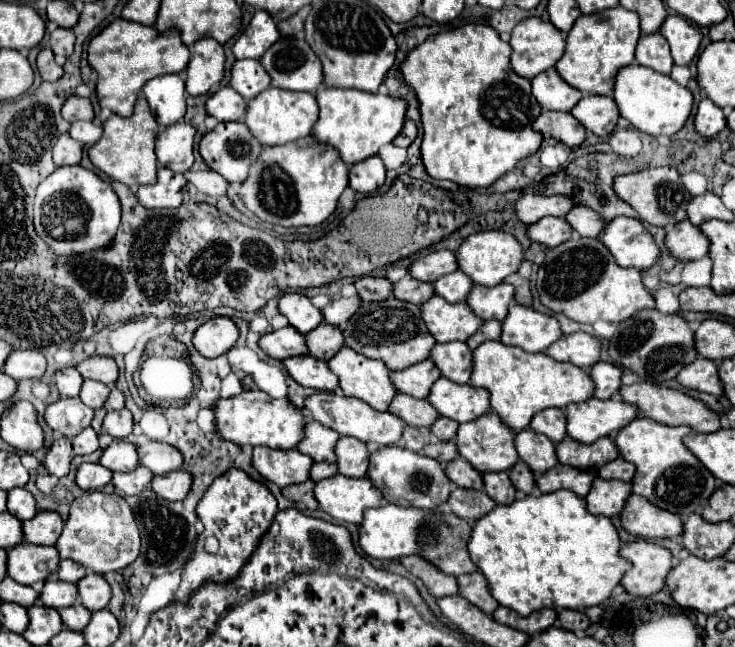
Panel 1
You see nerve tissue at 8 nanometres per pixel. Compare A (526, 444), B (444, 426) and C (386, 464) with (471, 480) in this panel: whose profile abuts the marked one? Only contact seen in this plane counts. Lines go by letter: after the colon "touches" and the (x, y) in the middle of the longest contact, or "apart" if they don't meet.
A: apart
B: apart
C: touches (447, 475)

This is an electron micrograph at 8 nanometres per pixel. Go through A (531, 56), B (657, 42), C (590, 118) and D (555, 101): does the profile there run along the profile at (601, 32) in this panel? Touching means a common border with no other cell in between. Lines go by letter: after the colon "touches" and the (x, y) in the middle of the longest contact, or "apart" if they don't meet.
A: touches (564, 50)
B: touches (635, 48)
C: touches (598, 94)
D: touches (567, 82)

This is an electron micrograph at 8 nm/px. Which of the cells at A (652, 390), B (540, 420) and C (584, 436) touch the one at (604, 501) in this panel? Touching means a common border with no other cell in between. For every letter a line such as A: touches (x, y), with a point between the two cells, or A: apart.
A: apart
B: apart
C: apart

